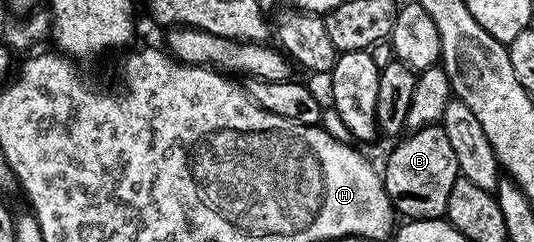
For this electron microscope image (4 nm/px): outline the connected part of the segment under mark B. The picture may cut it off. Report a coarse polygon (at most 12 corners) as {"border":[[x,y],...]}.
{"border":[[441,123],[395,144],[382,181],[407,221],[445,217],[460,179]]}

